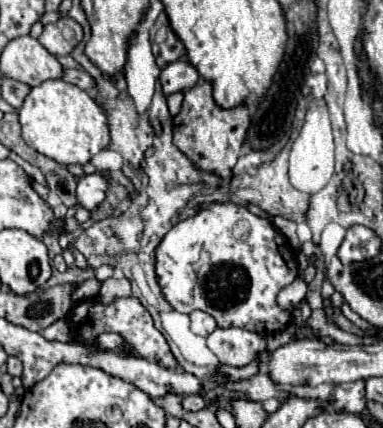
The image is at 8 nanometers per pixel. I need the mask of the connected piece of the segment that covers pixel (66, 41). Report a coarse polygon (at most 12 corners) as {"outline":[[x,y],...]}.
{"outline":[[71,17],[45,25],[39,43],[51,55],[69,55],[83,39]]}

